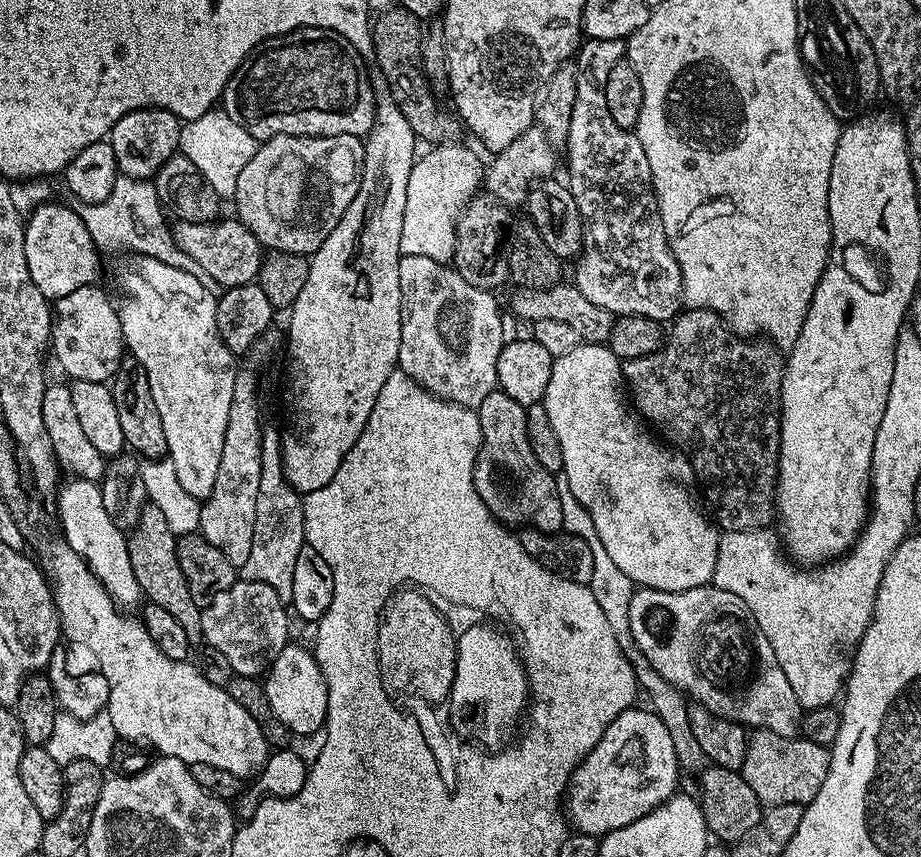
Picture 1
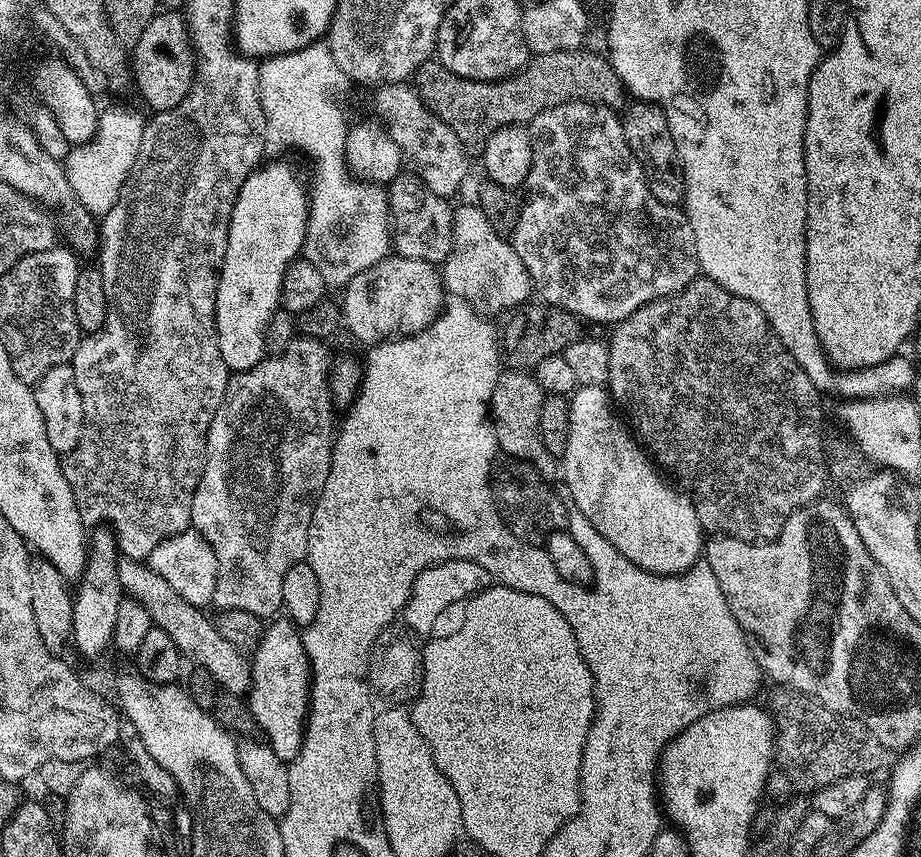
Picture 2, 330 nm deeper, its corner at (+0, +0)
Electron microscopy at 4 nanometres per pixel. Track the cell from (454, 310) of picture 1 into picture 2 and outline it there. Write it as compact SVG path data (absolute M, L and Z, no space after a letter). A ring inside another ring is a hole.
M395 254L358 274L344 285L342 295L343 327L363 346L421 332L436 320L446 303L446 289L437 265Z

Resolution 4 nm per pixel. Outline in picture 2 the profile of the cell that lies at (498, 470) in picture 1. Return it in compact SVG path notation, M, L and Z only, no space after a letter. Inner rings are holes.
M524 370L501 371L494 386L490 405L492 429L496 431L496 447L504 456L513 456L522 462L530 462L534 470L549 482L558 476L558 457L546 450L542 442L542 430L538 430L538 421L542 414L542 402L546 393L540 389L535 375Z

